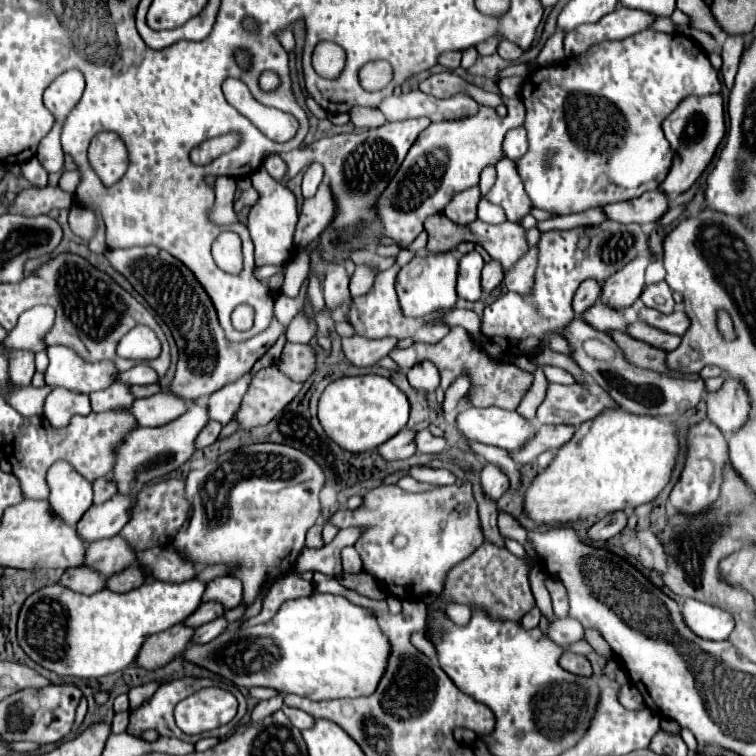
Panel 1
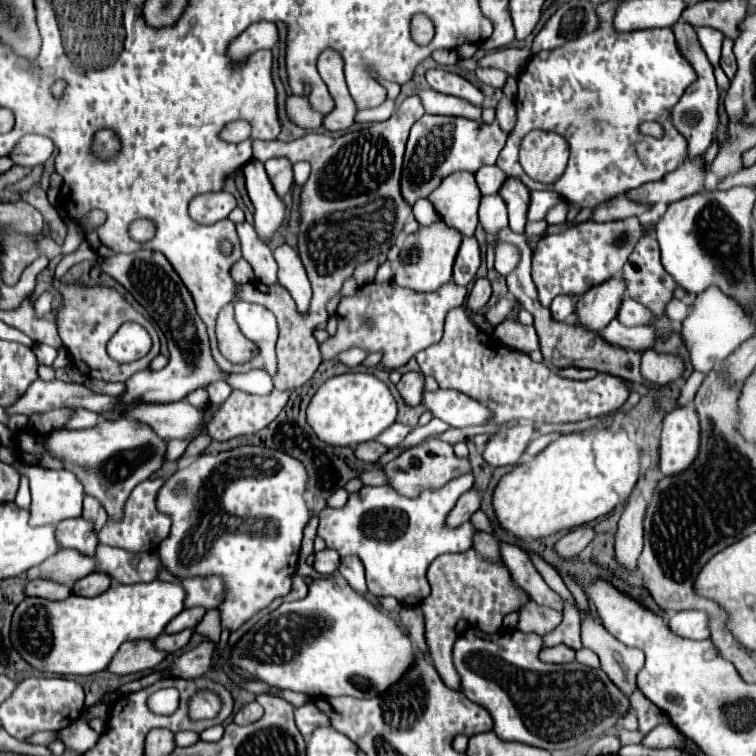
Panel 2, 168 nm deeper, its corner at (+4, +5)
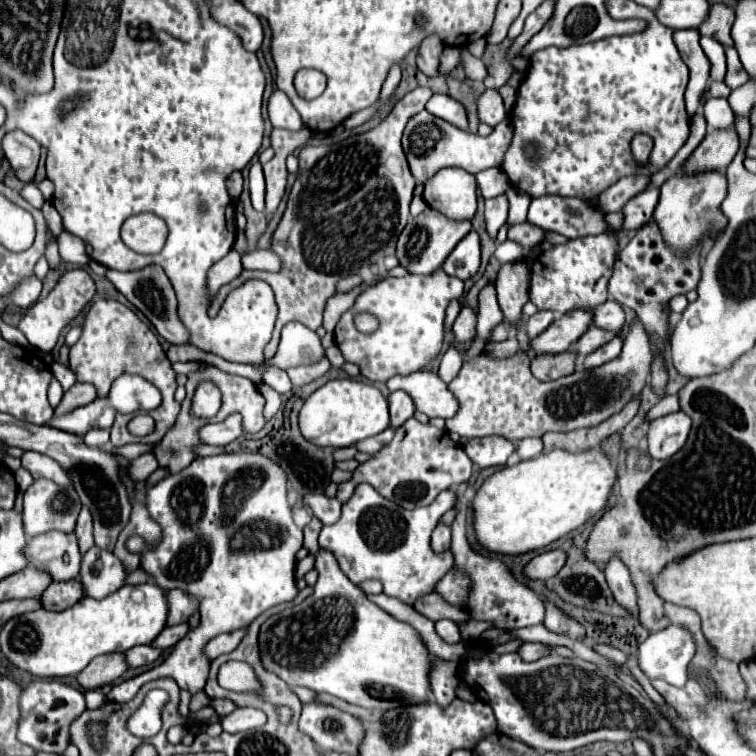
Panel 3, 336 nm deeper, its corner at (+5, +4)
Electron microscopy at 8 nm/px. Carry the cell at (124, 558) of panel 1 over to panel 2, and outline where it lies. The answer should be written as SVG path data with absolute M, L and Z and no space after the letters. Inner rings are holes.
M60 549L56 555L48 557L38 567L28 571L30 579L52 579L64 585L74 585L78 579L96 571L96 557L76 553L76 549Z

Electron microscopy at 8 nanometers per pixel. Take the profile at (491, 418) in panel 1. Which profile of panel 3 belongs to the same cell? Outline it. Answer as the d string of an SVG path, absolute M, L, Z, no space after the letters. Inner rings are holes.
M429 370L415 372L411 376L395 376L387 380L389 392L405 390L415 402L415 410L427 414L429 418L451 418L459 404L447 390L447 384Z

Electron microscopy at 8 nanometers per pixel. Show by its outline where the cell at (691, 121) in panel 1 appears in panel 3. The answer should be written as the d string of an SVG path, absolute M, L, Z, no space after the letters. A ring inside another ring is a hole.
M675 30L673 32L673 40L679 48L679 54L683 58L683 62L687 64L691 78L685 90L685 104L687 104L687 112L689 116L695 116L697 108L701 108L699 96L701 92L707 90L709 84L709 60L705 56L705 52L699 46L699 32L697 30Z

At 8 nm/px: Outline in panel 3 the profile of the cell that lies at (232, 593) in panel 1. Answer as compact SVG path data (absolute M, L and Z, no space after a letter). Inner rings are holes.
M169 590L167 602L171 602L171 606L169 606L171 614L167 616L167 626L187 622L189 616L199 608L199 604L195 600L191 600L183 590Z

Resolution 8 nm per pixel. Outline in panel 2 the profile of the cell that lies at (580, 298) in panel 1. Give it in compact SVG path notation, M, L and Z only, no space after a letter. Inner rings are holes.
M562 295L562 297L556 297L552 301L552 317L558 319L558 321L570 321L574 317L574 309L576 309L576 299L570 297L570 295Z

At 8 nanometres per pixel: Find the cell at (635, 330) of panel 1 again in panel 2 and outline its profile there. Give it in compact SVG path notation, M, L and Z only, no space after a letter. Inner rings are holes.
M614 319L606 329L602 329L600 335L608 339L612 345L624 349L652 349L658 337L652 327L626 327L620 325L618 319Z

